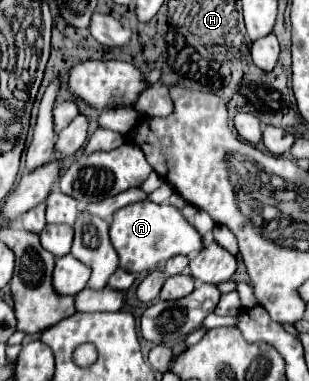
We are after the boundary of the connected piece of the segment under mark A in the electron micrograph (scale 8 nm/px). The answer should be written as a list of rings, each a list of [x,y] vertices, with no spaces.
[[[148,199],[126,205],[114,213],[110,223],[110,241],[120,257],[120,267],[128,273],[154,271],[160,261],[166,261],[172,255],[194,255],[202,249],[202,237],[176,207],[168,203],[156,205]]]

